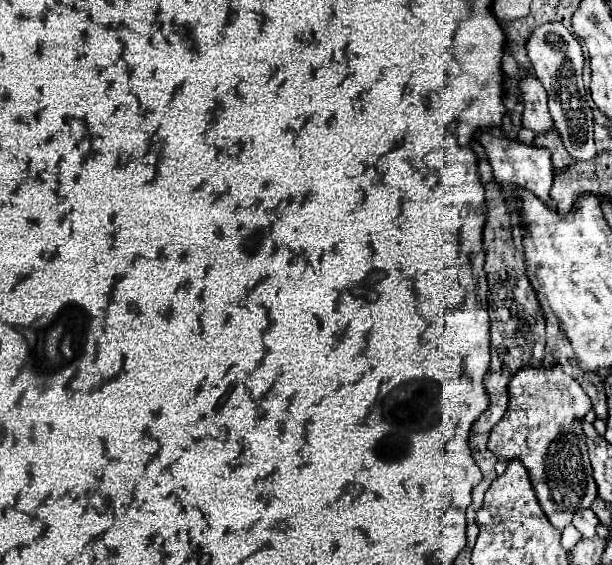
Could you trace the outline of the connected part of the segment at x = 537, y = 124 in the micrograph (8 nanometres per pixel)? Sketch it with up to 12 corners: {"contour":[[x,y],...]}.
{"contour":[[535,76],[519,82],[525,104],[523,126],[549,132],[553,120],[547,92]]}

